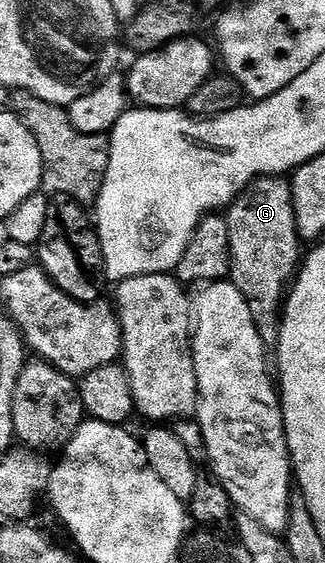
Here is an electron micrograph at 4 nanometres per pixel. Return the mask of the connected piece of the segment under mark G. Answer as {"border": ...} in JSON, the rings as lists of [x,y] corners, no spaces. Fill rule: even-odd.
{"border":[[[267,175],[249,183],[230,204],[226,220],[230,230],[229,282],[244,293],[244,301],[248,301],[248,309],[252,309],[252,321],[256,321],[256,329],[267,348],[277,348],[284,300],[304,255],[296,229],[290,179]]]}

